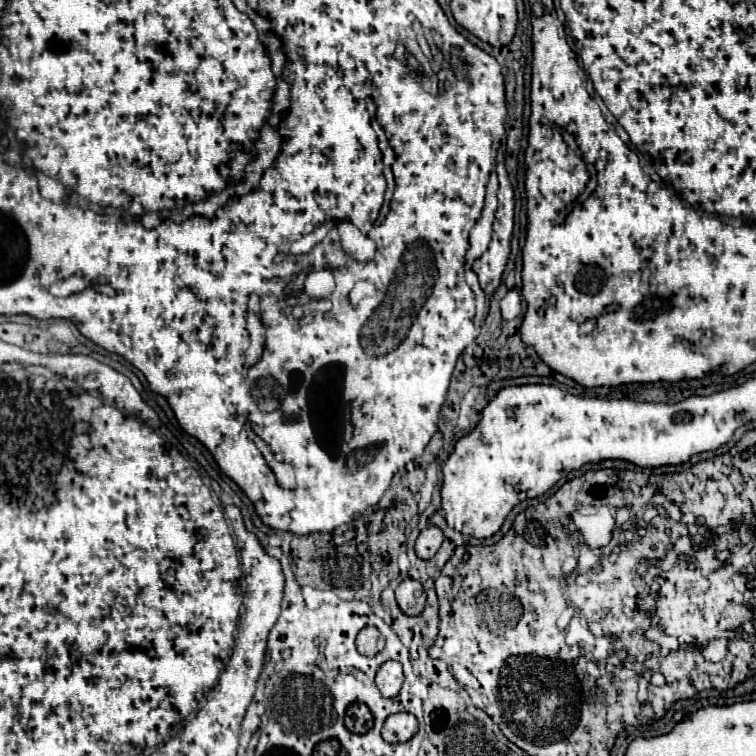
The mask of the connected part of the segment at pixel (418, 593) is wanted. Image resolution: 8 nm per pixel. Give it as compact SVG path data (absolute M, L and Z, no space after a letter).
M411 578L403 580L403 582L397 586L395 598L397 598L397 604L399 604L401 612L407 614L407 616L417 616L417 614L421 614L421 612L423 612L423 606L425 606L425 600L427 600L421 582L411 580Z

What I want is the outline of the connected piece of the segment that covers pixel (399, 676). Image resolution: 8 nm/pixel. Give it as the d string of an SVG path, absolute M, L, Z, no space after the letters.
M385 662L379 670L377 670L377 678L375 678L377 690L381 692L381 696L385 698L393 698L397 696L397 692L401 690L403 684L403 668L399 662Z

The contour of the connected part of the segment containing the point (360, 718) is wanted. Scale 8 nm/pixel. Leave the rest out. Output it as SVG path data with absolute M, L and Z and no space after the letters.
M351 704L345 714L345 726L353 734L365 734L373 726L373 714L365 704Z

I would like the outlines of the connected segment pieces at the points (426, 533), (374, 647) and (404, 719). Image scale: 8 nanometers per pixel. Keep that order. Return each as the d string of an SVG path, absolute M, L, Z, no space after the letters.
M431 526L427 530L421 530L421 534L415 542L415 554L421 560L429 560L437 554L441 544L443 544L443 532L437 526Z
M367 626L357 636L357 652L363 656L377 656L383 648L383 636L375 626Z
M399 712L393 714L385 720L385 726L381 730L383 740L389 744L397 744L397 742L407 742L415 736L417 732L417 718L413 714L407 712Z

